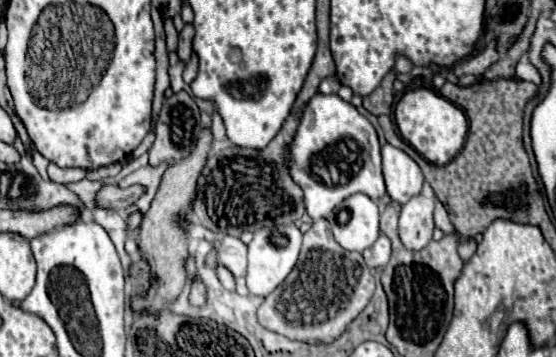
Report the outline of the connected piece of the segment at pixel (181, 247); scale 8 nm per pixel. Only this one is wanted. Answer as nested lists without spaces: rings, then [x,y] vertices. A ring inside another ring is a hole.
[[[205,128],[201,132],[201,138],[199,138],[195,150],[187,158],[173,162],[163,174],[163,182],[151,202],[149,212],[145,214],[145,220],[141,222],[141,252],[149,260],[151,272],[153,272],[151,290],[147,292],[145,298],[133,296],[133,300],[131,300],[133,312],[139,312],[141,308],[151,310],[153,314],[163,310],[165,304],[173,302],[181,294],[181,290],[187,282],[189,240],[187,240],[187,232],[181,226],[181,212],[185,214],[185,220],[189,220],[189,222],[193,220],[193,202],[197,198],[197,178],[199,178],[201,170],[205,168],[211,144],[213,144],[213,134],[209,128]]]

